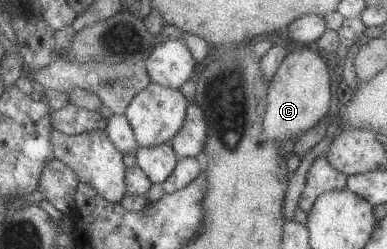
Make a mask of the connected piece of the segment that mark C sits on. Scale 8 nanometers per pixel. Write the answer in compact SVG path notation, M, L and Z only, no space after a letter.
M297 46L292 53L287 53L267 84L261 124L263 135L276 142L284 138L294 140L329 114L330 96L330 74L323 54L312 46Z

